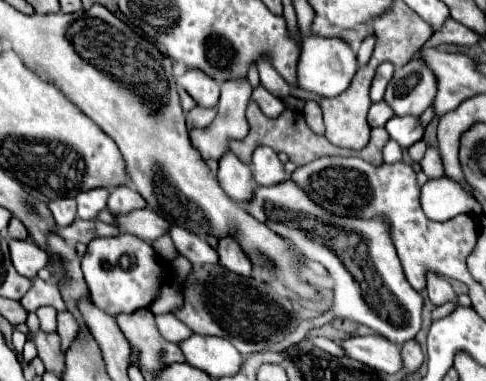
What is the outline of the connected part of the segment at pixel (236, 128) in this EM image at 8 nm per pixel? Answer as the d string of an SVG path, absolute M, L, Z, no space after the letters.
M234 78L222 84L222 96L218 104L218 116L208 128L190 130L190 142L204 160L218 160L228 150L230 138L242 136L242 116L246 118L246 106L250 102L252 86L248 78Z

